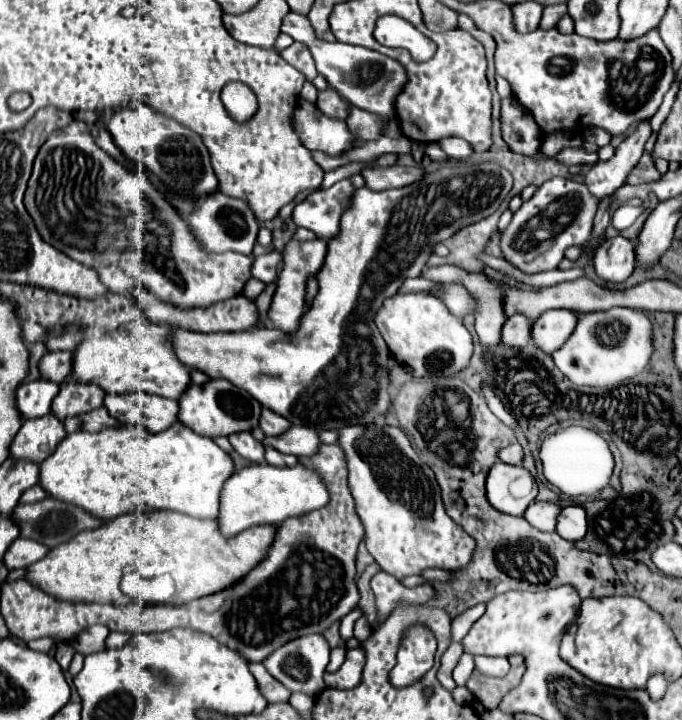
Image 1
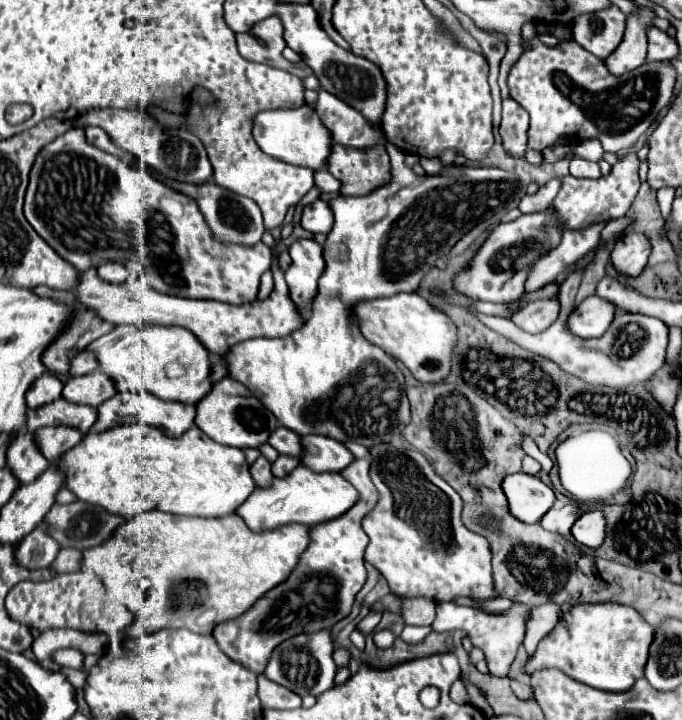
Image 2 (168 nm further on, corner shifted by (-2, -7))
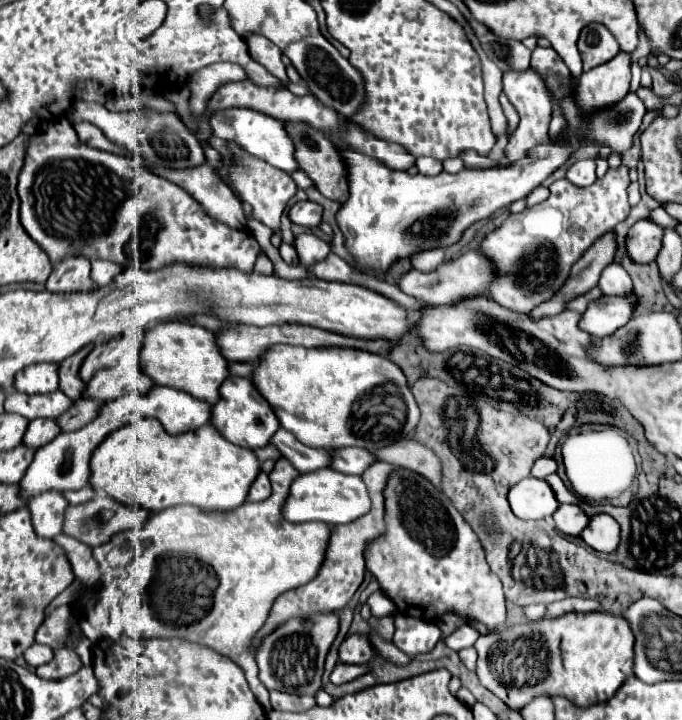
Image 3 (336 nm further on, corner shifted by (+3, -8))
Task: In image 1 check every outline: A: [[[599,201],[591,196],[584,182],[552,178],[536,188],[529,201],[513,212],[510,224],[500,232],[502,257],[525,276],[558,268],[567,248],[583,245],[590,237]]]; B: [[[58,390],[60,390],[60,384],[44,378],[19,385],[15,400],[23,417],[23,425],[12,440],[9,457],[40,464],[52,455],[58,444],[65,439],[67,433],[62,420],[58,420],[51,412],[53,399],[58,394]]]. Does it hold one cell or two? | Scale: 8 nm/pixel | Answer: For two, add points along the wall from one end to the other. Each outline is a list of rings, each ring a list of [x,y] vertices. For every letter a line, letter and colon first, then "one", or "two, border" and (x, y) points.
A: one
B: two, border (51, 412), (43, 416), (23, 420)

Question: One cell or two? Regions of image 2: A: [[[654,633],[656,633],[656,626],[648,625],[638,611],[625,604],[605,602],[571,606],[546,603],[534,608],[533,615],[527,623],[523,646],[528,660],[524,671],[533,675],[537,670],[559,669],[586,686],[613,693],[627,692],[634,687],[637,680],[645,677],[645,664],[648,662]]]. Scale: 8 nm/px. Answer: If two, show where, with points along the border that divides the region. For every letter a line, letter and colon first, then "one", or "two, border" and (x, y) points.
A: two, border (571, 606), (538, 643), (535, 652), (528, 659)

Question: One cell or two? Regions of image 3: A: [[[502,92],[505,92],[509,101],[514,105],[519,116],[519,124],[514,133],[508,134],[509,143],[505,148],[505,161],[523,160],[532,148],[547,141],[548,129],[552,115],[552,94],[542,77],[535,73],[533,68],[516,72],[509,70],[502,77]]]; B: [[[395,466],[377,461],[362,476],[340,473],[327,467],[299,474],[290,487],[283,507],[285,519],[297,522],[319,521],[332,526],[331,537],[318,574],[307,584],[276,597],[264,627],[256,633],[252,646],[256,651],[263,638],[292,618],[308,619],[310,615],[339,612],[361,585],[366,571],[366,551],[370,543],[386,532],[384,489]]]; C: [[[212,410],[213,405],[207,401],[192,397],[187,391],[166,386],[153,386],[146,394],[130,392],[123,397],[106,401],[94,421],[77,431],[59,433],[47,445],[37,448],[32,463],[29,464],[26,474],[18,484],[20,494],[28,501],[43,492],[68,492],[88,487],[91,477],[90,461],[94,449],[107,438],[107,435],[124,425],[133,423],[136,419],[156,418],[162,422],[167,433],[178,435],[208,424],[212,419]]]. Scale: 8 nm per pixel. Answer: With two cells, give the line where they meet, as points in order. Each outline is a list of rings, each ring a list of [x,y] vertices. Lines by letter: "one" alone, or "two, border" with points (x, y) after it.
A: one
B: two, border (362, 476), (362, 481), (369, 493), (370, 508), (366, 513), (350, 522), (332, 526)
C: one

